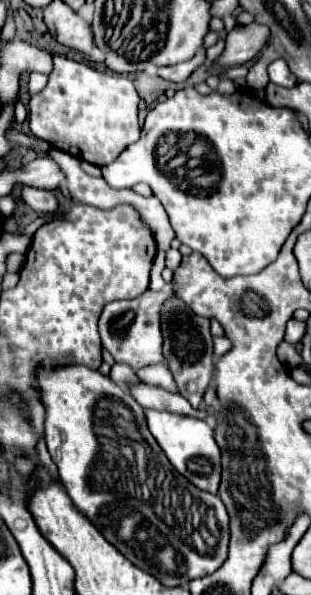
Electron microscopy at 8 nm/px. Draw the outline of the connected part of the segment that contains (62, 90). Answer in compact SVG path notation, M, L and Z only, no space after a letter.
M53 55L53 71L49 73L49 83L45 85L43 91L39 91L37 95L31 95L29 127L37 139L47 141L51 147L67 151L81 161L103 167L113 163L131 143L139 139L141 127L137 121L137 105L139 105L139 95L129 75L101 73L85 63L67 59L63 55Z

